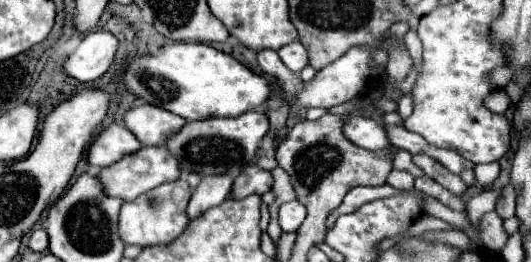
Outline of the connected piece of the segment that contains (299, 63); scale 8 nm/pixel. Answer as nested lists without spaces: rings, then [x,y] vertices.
[[[300,41],[282,47],[278,51],[278,55],[280,55],[280,59],[284,59],[284,65],[294,73],[300,73],[308,65],[308,51],[304,49],[304,45]]]

